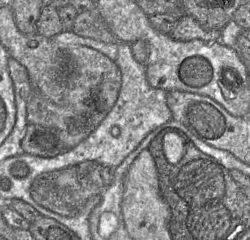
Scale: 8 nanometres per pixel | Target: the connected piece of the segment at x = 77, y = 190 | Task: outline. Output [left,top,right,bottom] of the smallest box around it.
[31,161,106,217]

